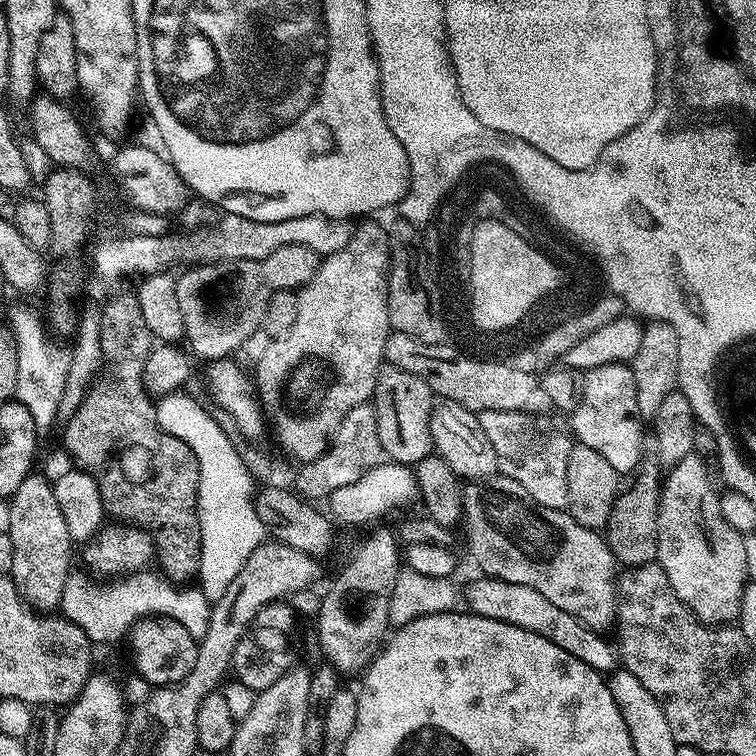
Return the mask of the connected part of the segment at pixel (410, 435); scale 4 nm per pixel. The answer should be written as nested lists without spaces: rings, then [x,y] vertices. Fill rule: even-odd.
[[[391,366],[381,367],[376,379],[374,405],[383,455],[389,461],[415,466],[433,451],[430,434],[433,399],[434,393],[430,386],[426,386],[426,382],[422,382],[422,378],[414,378],[414,374],[406,374],[406,370]]]

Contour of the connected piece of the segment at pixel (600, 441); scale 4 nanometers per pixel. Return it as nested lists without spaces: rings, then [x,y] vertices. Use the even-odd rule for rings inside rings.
[[[628,364],[591,368],[589,372],[584,373],[582,398],[576,411],[571,413],[570,420],[573,428],[571,431],[579,443],[590,446],[590,450],[598,450],[598,454],[602,454],[602,458],[606,458],[606,462],[610,462],[610,466],[614,466],[616,472],[635,473],[642,459],[640,453],[642,417],[638,410],[634,374]]]

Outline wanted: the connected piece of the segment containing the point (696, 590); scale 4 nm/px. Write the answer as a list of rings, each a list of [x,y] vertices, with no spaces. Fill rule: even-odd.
[[[693,454],[671,465],[663,477],[662,487],[660,489],[660,505],[658,506],[658,554],[656,555],[655,563],[660,565],[660,569],[664,571],[666,578],[670,578],[672,593],[687,606],[688,611],[691,612],[697,620],[709,626],[728,626],[739,617],[740,607],[742,606],[742,594],[750,580],[747,572],[746,548],[745,537],[736,531],[734,527],[730,526],[730,523],[726,522],[726,518],[722,516],[720,496],[718,495],[717,489],[712,488],[706,478],[706,460],[699,454]]]

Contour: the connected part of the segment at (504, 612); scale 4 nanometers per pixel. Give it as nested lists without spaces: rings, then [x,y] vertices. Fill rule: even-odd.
[[[480,578],[480,581],[468,592],[467,611],[486,618],[494,618],[506,622],[510,626],[518,626],[522,630],[530,630],[546,642],[554,642],[554,646],[562,646],[566,654],[574,654],[578,662],[586,662],[586,666],[595,672],[608,674],[617,667],[618,653],[611,643],[603,640],[601,633],[595,628],[587,628],[576,616],[566,614],[566,610],[554,606],[554,602],[542,598],[536,590],[528,586],[518,586],[512,582],[502,582],[491,578]]]

